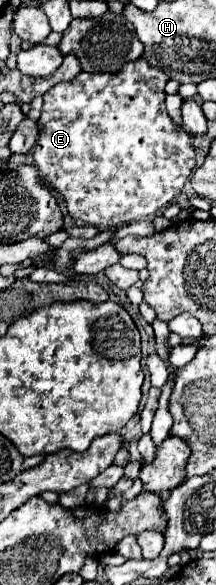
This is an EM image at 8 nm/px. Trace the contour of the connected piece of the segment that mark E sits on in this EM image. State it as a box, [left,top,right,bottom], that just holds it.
[33,58,195,230]

